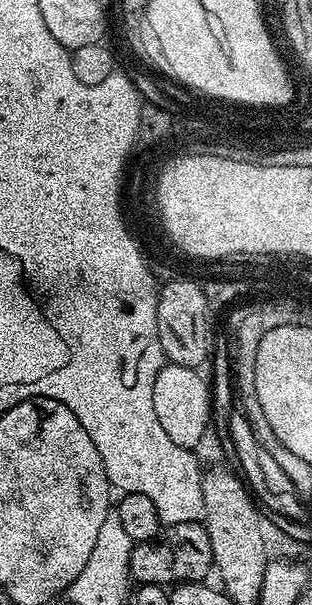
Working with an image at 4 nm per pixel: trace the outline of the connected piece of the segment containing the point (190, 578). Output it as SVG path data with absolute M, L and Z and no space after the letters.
M177 522L168 524L154 540L136 543L131 552L130 579L136 585L159 584L174 586L177 584L197 584L212 575L215 555L209 542L206 523Z

